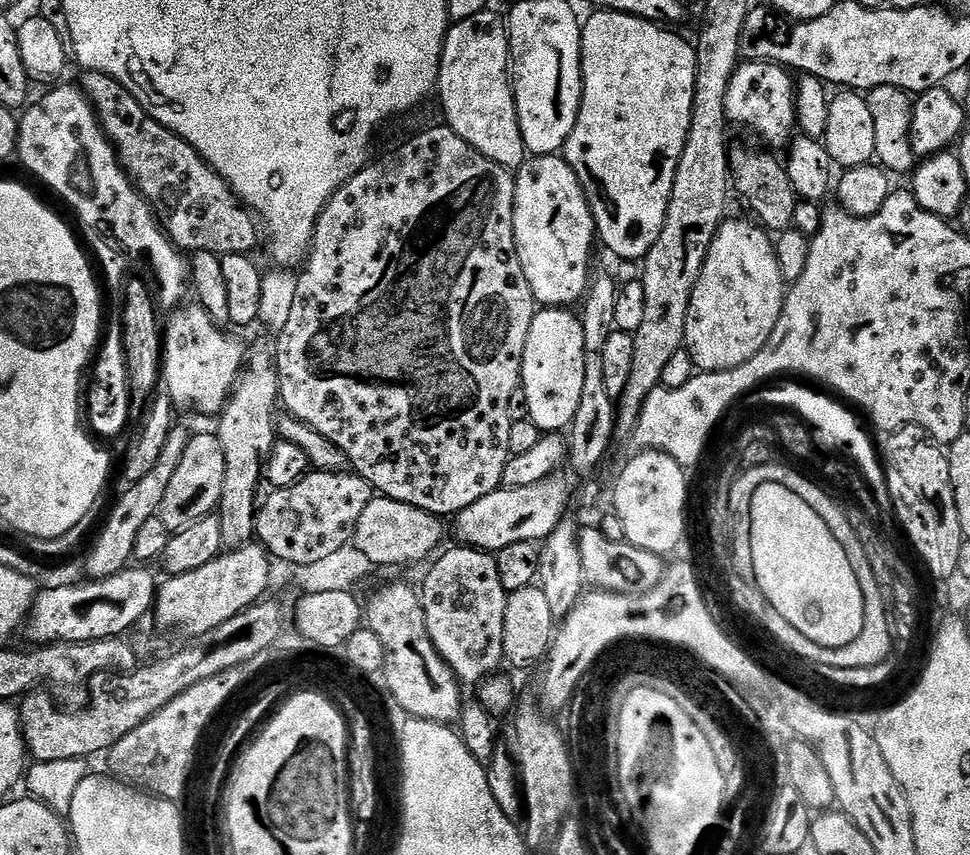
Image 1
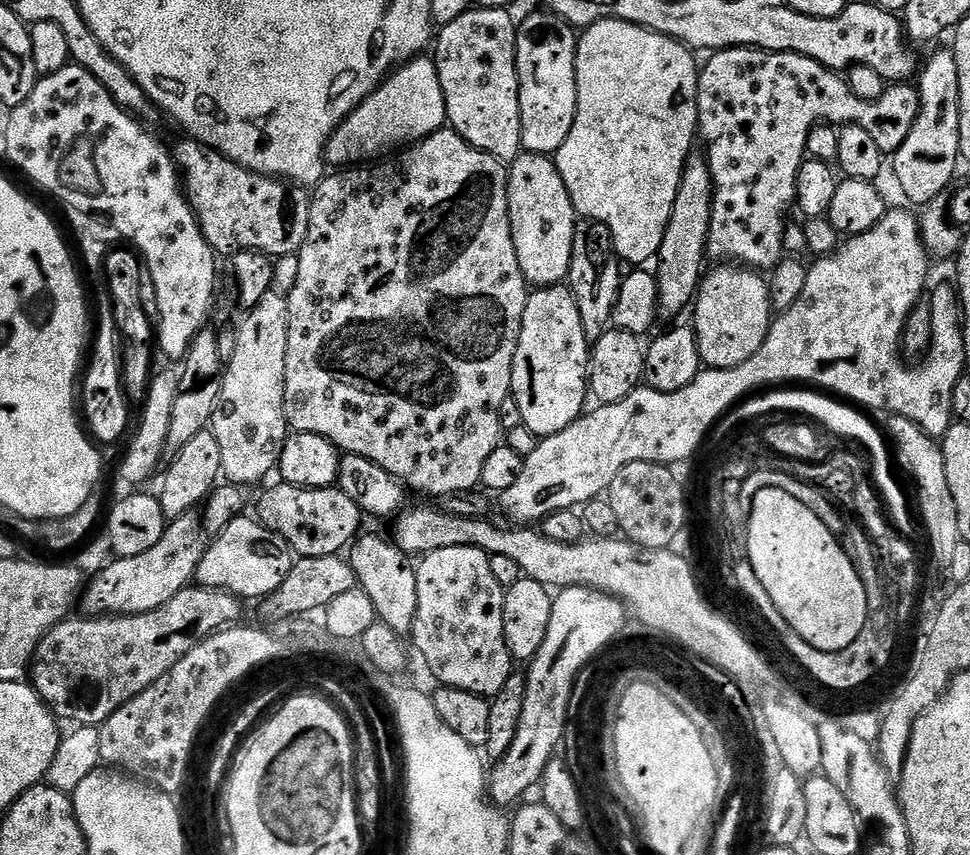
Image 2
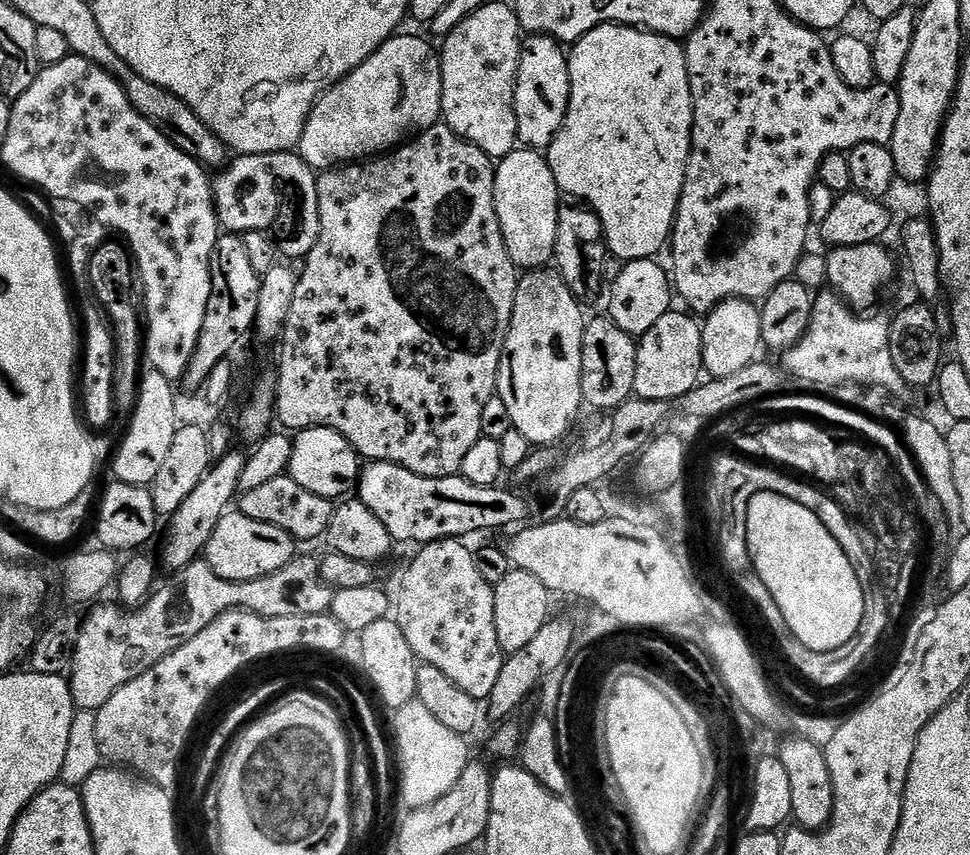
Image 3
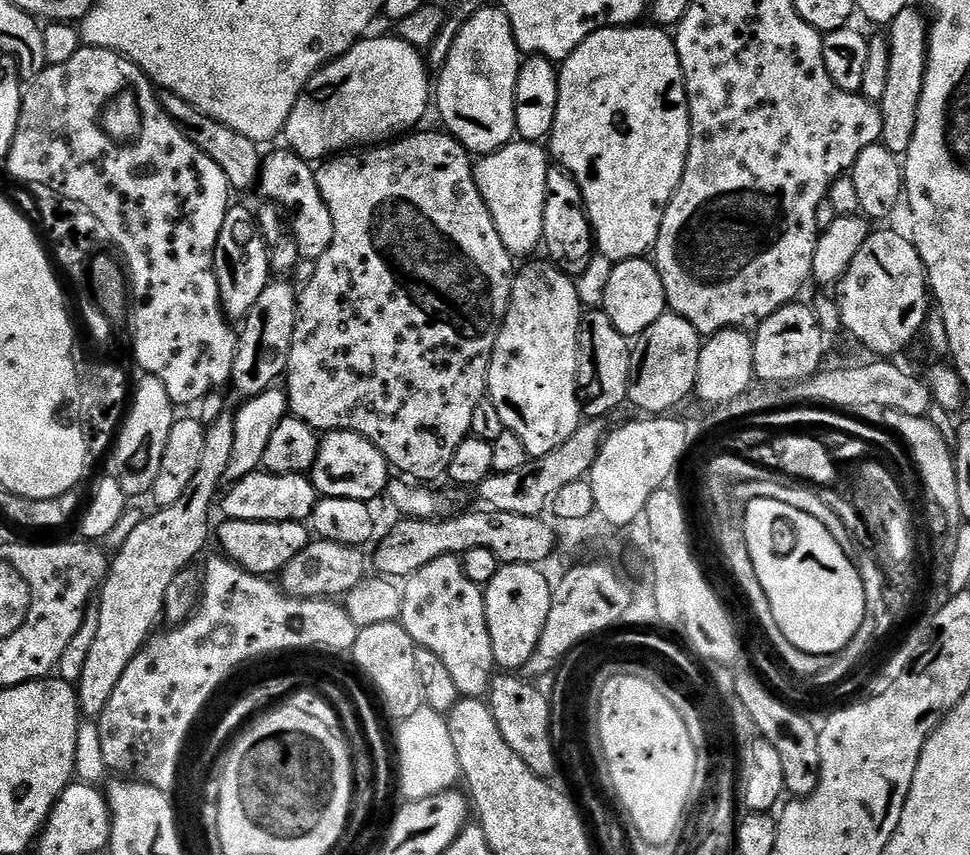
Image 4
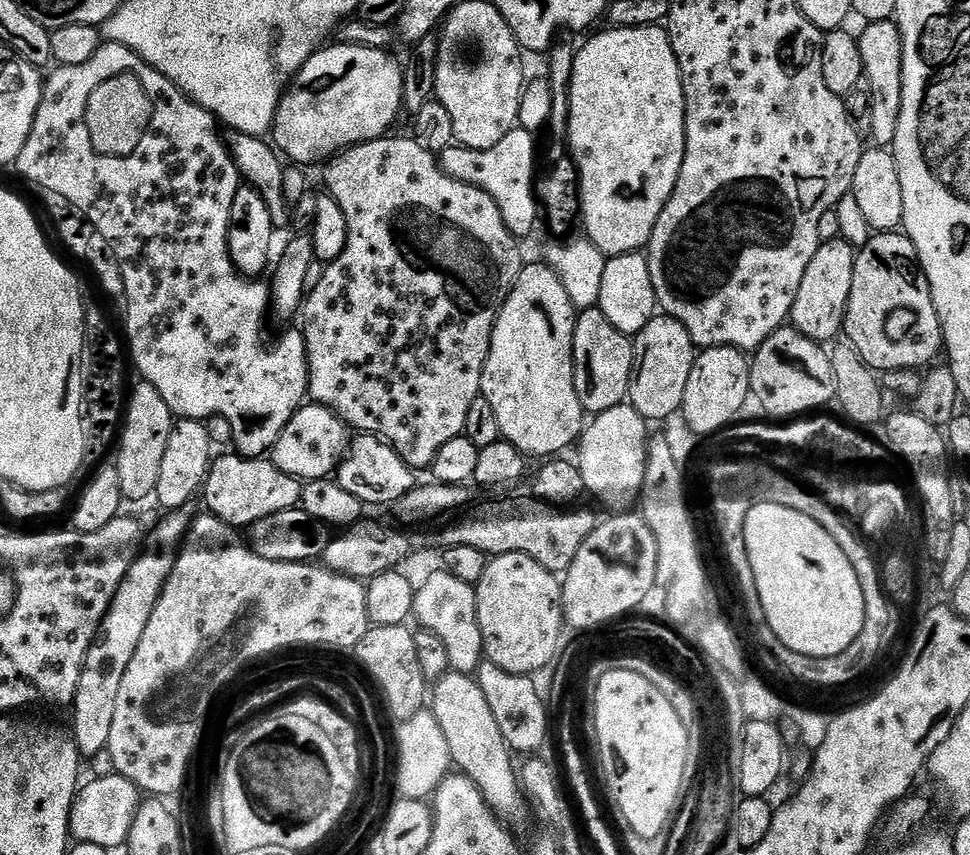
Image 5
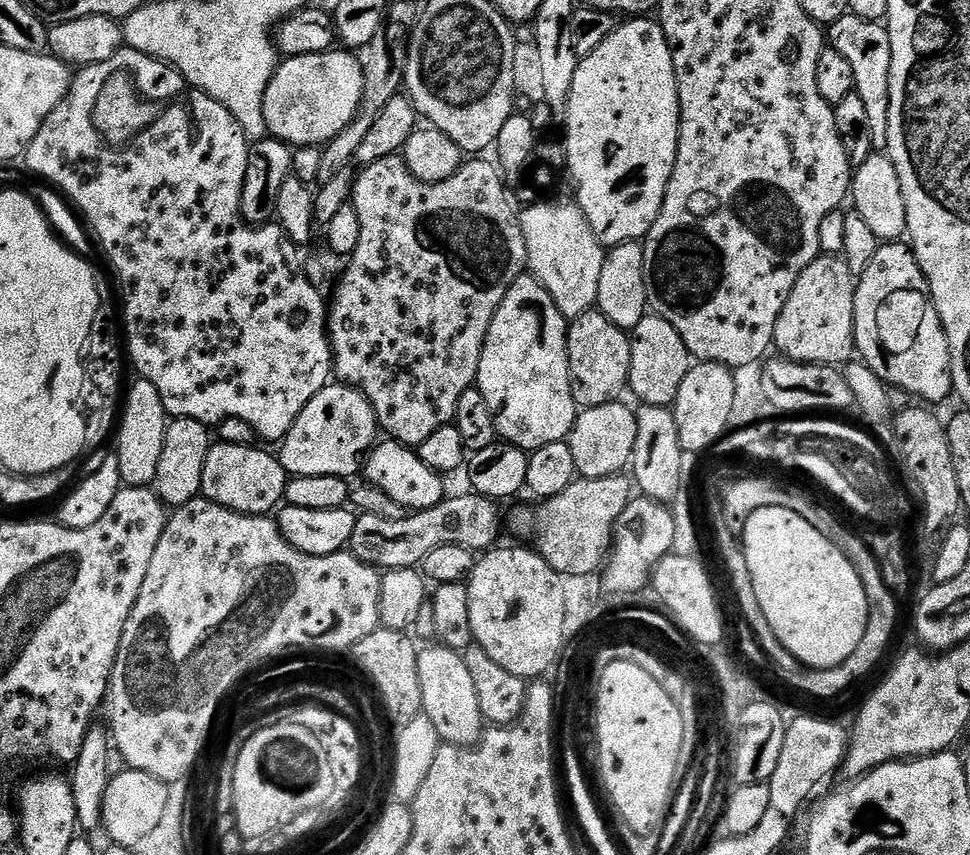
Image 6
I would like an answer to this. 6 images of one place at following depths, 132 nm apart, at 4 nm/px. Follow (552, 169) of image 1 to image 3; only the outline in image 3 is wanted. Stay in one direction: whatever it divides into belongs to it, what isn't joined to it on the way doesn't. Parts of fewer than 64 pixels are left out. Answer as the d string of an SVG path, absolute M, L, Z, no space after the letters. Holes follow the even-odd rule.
M520 146L496 164L496 213L502 226L506 250L517 269L540 270L553 263L559 214L562 209L560 200L562 201L562 193L548 165L547 155Z

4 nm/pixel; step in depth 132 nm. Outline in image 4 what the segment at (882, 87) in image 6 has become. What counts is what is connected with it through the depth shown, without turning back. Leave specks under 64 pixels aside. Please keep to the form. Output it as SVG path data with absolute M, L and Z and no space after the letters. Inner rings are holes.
M909 6L894 18L887 29L888 37L888 73L882 98L878 102L882 114L881 141L895 156L903 157L914 136L914 126L918 116L918 102L922 98L924 71L928 65L928 29L929 21L919 7Z

